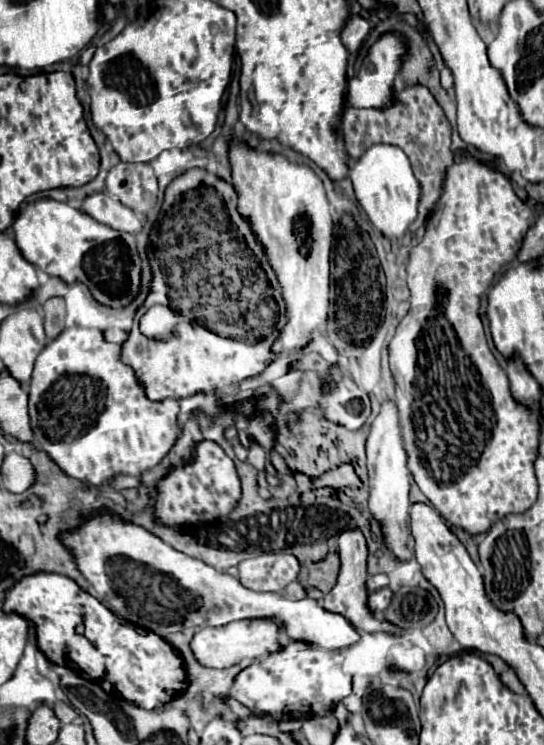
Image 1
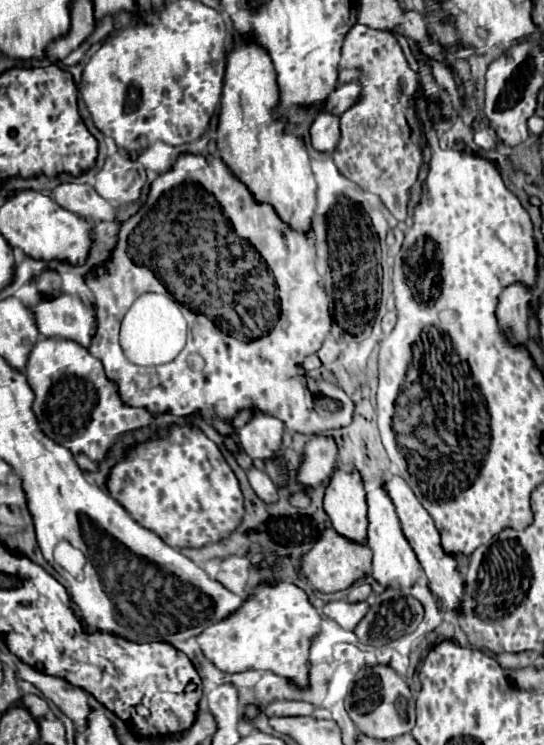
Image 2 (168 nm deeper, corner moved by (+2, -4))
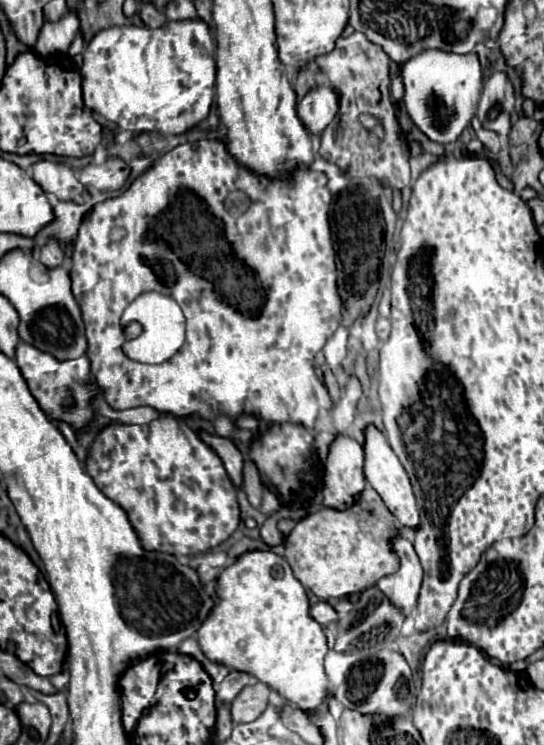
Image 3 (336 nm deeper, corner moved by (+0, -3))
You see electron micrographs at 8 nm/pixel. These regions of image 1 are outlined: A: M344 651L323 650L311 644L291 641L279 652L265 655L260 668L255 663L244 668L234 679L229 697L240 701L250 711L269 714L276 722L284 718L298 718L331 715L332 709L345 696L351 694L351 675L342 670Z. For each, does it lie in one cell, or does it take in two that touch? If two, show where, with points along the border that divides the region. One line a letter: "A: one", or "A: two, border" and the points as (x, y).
A: one

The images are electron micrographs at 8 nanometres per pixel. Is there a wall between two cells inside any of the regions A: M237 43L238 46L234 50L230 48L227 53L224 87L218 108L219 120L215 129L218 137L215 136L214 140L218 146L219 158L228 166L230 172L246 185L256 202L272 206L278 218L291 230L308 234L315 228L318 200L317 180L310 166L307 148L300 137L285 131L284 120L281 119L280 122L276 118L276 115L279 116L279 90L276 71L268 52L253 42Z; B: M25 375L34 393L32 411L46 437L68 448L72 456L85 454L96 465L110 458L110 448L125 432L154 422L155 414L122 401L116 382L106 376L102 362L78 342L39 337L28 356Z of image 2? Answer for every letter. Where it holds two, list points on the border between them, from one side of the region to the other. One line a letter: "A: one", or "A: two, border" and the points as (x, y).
A: one
B: one

